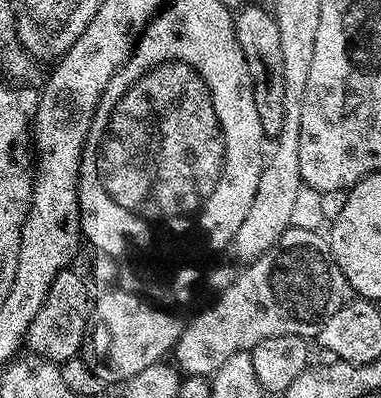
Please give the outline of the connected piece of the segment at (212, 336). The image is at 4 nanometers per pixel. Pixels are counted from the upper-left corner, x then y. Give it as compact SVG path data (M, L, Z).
M287 227L271 249L244 268L247 269L244 272L242 269L204 312L196 311L188 319L173 349L173 364L180 373L210 377L229 354L246 352L265 338L277 338L281 334L318 337L326 320L353 296L322 231Z

